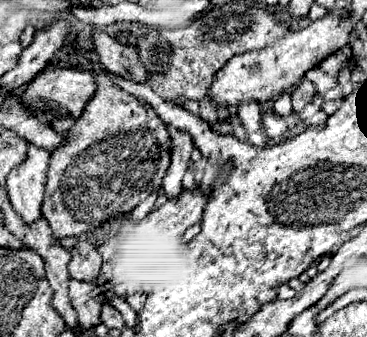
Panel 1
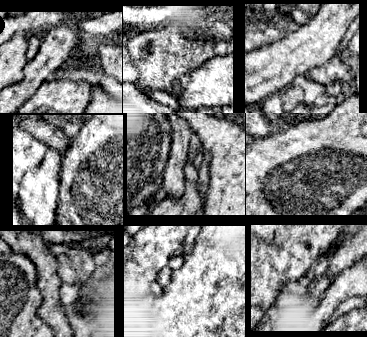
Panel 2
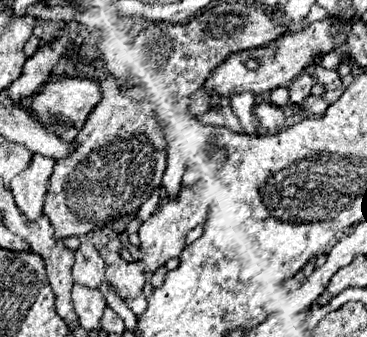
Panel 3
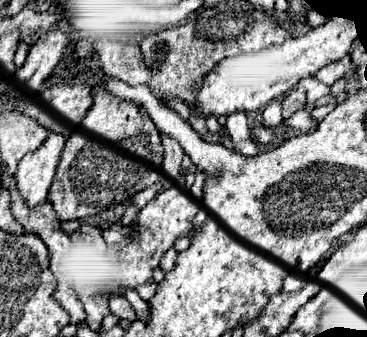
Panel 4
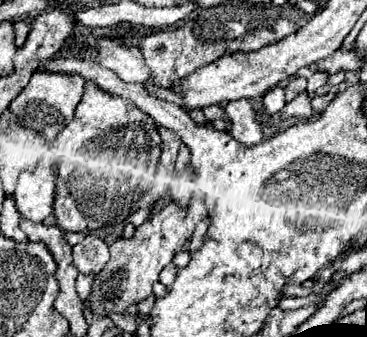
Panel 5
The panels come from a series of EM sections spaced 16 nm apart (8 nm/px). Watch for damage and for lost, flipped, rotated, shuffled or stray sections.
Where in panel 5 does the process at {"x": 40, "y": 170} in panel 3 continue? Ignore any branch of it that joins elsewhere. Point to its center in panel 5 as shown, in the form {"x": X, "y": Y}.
{"x": 36, "y": 191}

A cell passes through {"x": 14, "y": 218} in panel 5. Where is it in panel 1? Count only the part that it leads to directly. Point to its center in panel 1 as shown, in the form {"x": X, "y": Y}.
{"x": 0, "y": 234}

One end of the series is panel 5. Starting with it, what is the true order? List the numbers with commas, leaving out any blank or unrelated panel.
5, 2, 4, 1, 3

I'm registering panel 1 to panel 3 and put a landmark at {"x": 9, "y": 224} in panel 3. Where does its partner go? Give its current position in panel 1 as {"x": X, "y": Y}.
{"x": 6, "y": 225}

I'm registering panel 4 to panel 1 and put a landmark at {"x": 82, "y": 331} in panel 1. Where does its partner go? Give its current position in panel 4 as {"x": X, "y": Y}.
{"x": 88, "y": 322}

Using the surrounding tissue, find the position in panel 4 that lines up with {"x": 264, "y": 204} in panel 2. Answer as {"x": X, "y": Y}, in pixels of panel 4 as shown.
{"x": 263, "y": 225}

